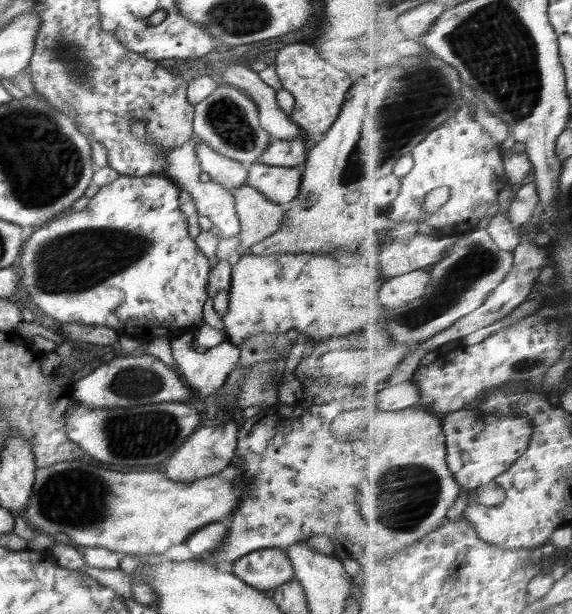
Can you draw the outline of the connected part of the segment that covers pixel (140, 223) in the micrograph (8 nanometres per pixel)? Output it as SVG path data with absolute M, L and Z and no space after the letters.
M152 174L141 177L119 176L110 184L101 187L99 192L89 200L89 204L81 212L71 212L57 220L49 221L49 224L36 228L35 233L24 243L16 263L17 272L20 274L22 290L25 295L31 296L35 305L46 315L63 323L75 322L85 326L107 326L119 334L129 336L141 336L145 340L145 334L149 338L165 336L165 334L177 334L183 328L194 328L203 322L203 306L211 301L207 294L208 276L210 274L209 260L199 251L195 242L189 238L187 219L180 210L180 187L164 174Z

